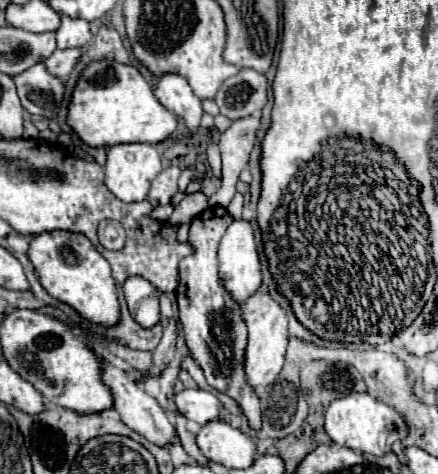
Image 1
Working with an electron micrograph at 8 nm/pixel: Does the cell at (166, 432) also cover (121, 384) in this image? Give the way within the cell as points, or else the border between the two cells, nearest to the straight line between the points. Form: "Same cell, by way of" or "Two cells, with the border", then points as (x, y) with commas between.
Same cell, by way of (162, 437)

